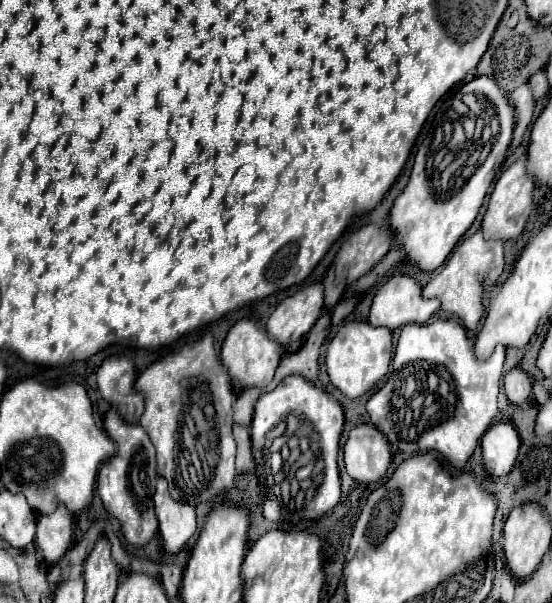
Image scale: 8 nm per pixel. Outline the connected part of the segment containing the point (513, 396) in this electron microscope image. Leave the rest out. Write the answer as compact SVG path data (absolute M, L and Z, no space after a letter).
M514 367L504 375L504 389L512 405L522 405L532 395L532 377L520 367Z

